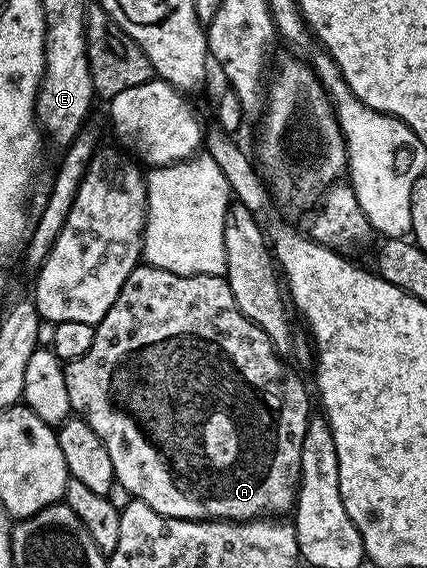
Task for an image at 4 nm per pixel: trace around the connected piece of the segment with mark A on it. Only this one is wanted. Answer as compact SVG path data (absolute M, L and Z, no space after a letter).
M138 263L127 275L111 311L95 327L95 343L91 351L65 365L67 395L71 395L71 410L89 424L91 431L103 439L107 455L111 455L111 467L116 484L130 494L130 498L147 503L159 515L187 519L188 521L252 521L270 515L285 515L297 504L297 488L301 485L301 456L303 435L307 435L307 423L311 416L309 393L305 385L284 365L282 354L275 351L271 339L247 315L237 310L231 287L224 276L216 273L200 273L180 277L171 271L157 269L153 265Z

